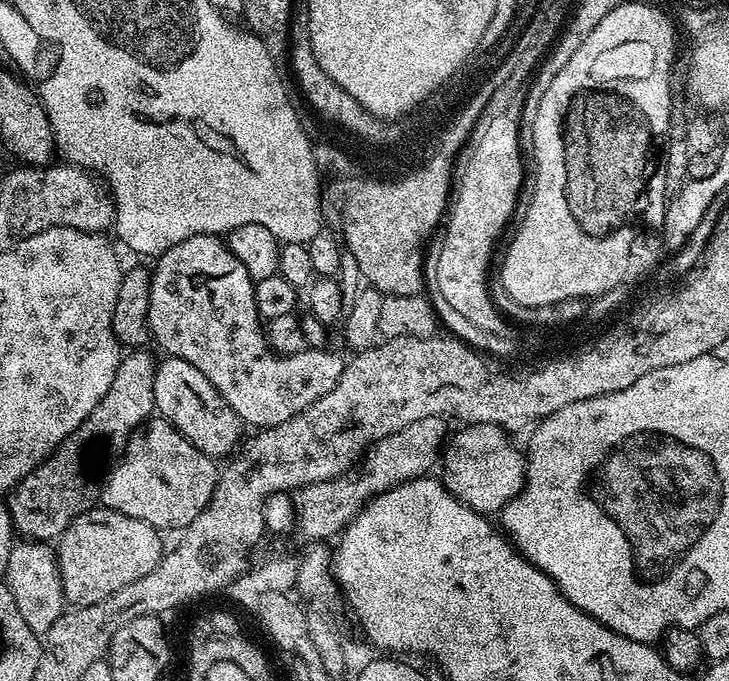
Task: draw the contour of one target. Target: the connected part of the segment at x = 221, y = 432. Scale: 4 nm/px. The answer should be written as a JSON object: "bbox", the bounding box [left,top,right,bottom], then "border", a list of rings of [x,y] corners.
{"bbox":[154,355,242,458],"border":[[[165,355],[163,359],[157,363],[154,374],[156,412],[173,424],[195,448],[202,450],[202,454],[221,458],[235,453],[242,440],[239,414],[228,405],[226,398],[222,398],[222,394],[218,394],[218,390],[214,390],[214,382],[210,382],[202,370],[177,356]]]}

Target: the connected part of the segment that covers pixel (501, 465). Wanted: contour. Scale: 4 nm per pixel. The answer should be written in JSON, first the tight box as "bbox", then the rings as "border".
{"bbox":[442,424,525,513],"border":[[[470,424],[461,429],[447,441],[442,452],[444,488],[475,512],[499,513],[524,489],[525,453],[512,445],[509,433],[493,424]]]}

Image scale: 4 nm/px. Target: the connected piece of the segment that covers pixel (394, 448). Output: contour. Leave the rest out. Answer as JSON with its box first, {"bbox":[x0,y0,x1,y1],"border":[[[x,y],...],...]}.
{"bbox":[294,416,449,542],"border":[[[442,416],[418,418],[418,422],[410,422],[410,426],[402,426],[402,430],[398,430],[373,444],[364,453],[362,463],[355,471],[346,472],[337,480],[314,482],[299,489],[294,496],[295,527],[300,528],[301,534],[308,539],[308,542],[324,542],[327,541],[327,536],[339,537],[348,523],[379,492],[390,490],[408,480],[417,480],[419,476],[429,475],[433,471],[431,469],[432,463],[435,460],[437,463],[438,453],[449,435],[448,428],[444,424],[447,423],[445,417]]]}

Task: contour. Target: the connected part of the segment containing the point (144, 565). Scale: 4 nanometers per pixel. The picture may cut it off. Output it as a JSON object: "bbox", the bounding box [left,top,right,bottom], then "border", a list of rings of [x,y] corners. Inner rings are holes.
{"bbox":[56,506,166,608],"border":[[[95,506],[78,514],[59,536],[56,548],[65,601],[77,608],[90,606],[102,602],[102,598],[114,590],[138,582],[142,574],[150,574],[166,551],[165,545],[160,545],[160,536],[161,533],[146,522],[118,514],[113,508]]]}

